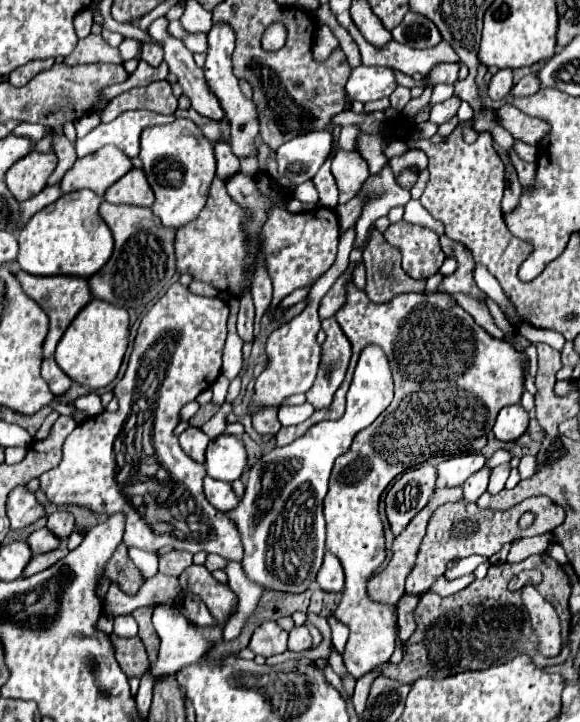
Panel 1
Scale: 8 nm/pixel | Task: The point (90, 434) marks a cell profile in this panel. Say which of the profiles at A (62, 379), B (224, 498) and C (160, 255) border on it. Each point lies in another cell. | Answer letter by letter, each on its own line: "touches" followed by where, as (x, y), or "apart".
A: apart
B: touches (208, 500)
C: touches (159, 295)

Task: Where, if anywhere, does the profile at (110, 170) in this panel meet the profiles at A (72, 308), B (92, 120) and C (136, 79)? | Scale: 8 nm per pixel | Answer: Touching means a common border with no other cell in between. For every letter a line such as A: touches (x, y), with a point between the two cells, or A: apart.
A: apart
B: apart
C: apart

